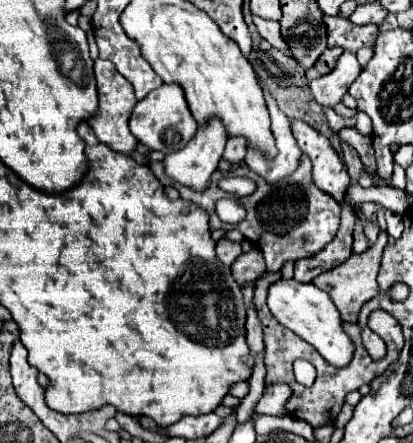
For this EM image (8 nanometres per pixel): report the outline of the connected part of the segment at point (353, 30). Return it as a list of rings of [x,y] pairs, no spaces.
[[[325,16],[327,24],[327,38],[329,48],[341,46],[343,50],[359,50],[359,48],[373,48],[373,42],[379,36],[379,26],[367,24],[367,26],[355,26],[349,18],[341,16]]]

